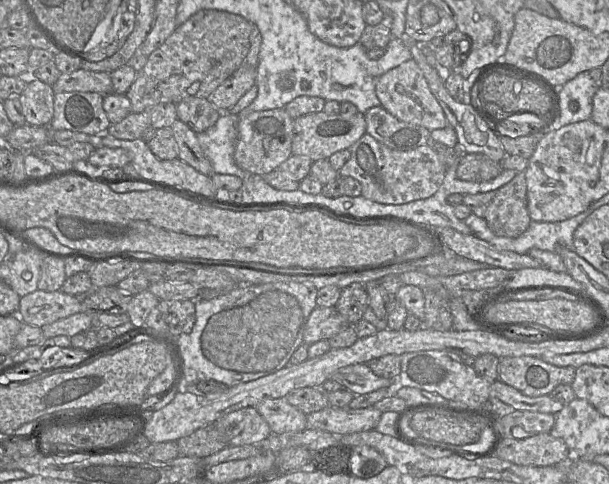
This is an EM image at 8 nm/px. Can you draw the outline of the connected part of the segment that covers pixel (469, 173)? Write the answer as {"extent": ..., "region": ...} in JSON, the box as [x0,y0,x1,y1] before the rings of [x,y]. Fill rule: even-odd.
{"extent":[456,153,502,182],"region":[[[465,153],[459,162],[456,174],[460,180],[470,182],[486,182],[500,174],[502,167],[482,153]]]}

